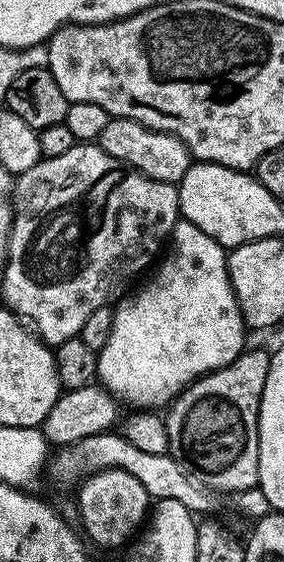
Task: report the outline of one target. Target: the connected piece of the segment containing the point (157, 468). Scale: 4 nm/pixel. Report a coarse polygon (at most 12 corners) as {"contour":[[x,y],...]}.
{"contour":[[119,431],[89,435],[49,461],[74,490],[103,469],[129,471],[155,501],[211,512],[220,494],[167,453],[148,455]]}

